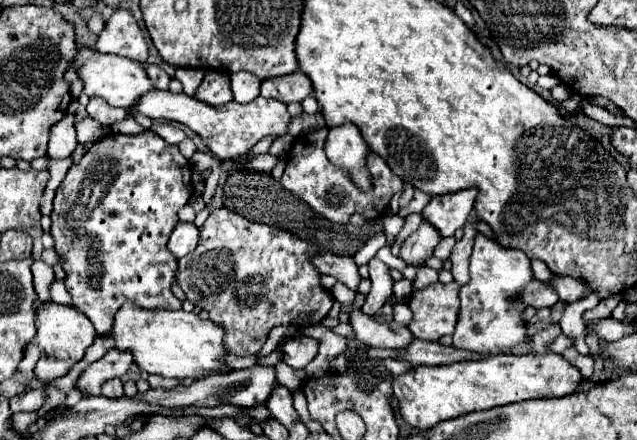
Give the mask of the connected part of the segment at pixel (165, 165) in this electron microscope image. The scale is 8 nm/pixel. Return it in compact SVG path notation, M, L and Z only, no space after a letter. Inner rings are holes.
M144 131L138 135L120 135L120 133L110 133L104 139L98 139L88 153L80 159L80 163L72 165L66 179L62 181L62 185L56 189L56 197L54 197L54 211L52 211L52 237L56 241L56 253L60 257L62 269L66 271L66 289L72 295L74 307L80 309L92 323L98 335L104 335L112 329L112 319L116 315L116 311L120 309L120 303L124 301L132 301L140 307L162 307L162 309L180 309L182 301L172 293L172 283L174 283L174 275L176 275L176 257L168 251L166 243L170 233L174 231L176 223L178 223L178 211L180 207L184 207L186 203L190 203L192 199L192 185L190 185L190 177L192 177L192 167L190 161L182 157L182 153L178 151L176 145L168 145L164 139L160 139L156 133L152 131Z

